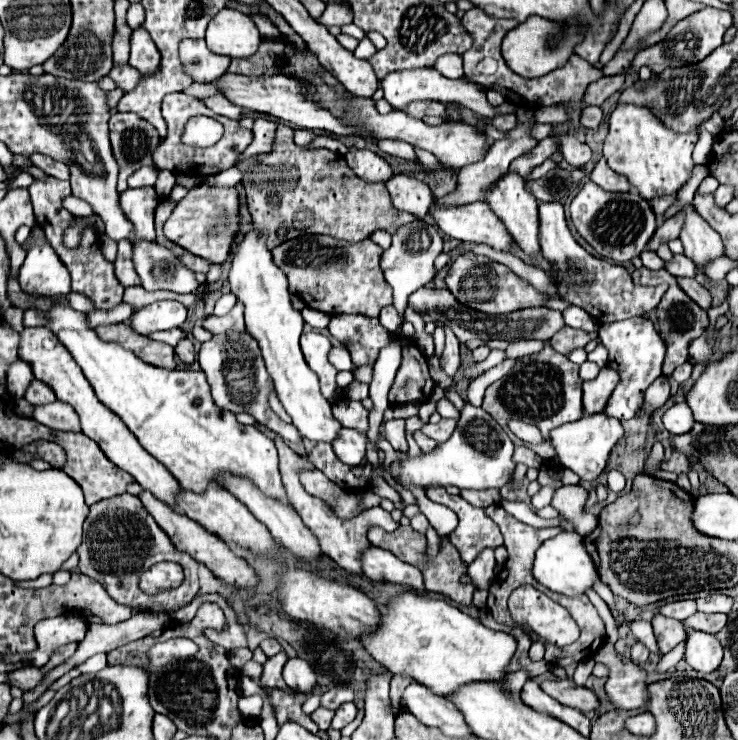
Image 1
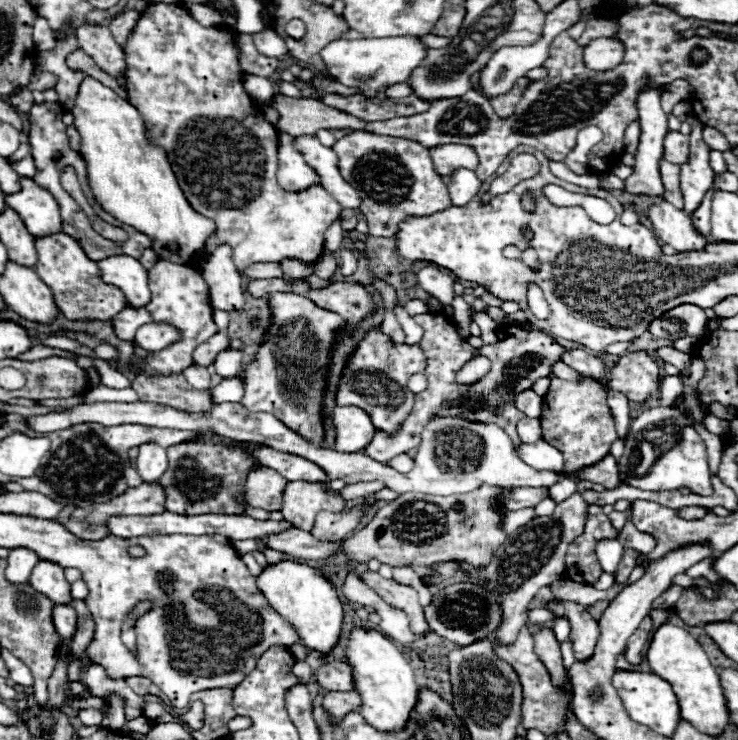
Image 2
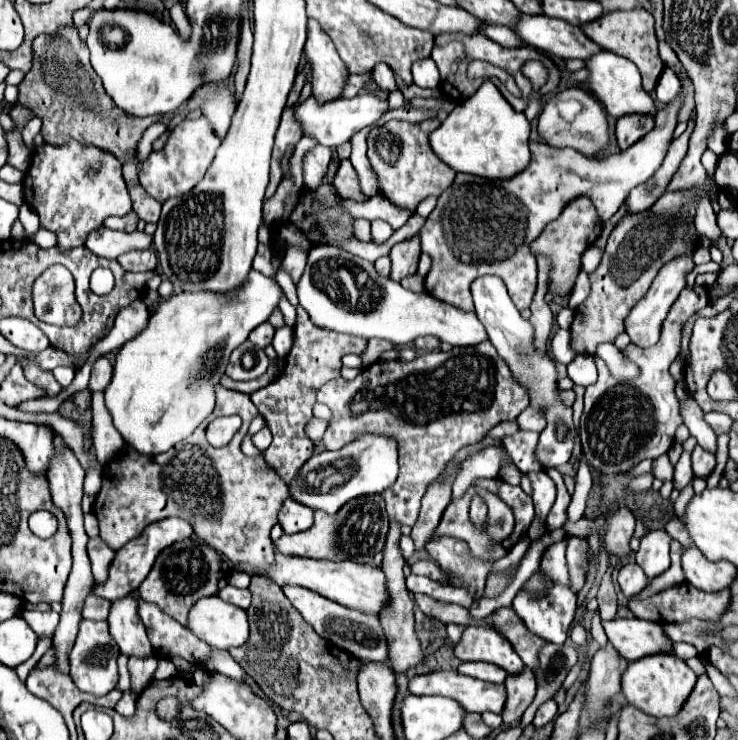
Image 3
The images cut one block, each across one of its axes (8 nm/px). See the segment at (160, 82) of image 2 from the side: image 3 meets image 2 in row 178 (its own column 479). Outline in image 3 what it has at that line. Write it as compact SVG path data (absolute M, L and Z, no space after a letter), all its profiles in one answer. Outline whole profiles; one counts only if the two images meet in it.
M680 90L680 94L672 102L668 102L664 110L660 110L656 114L654 130L648 132L648 136L644 136L644 140L638 140L632 148L628 148L628 152L610 154L606 158L588 158L572 148L570 150L568 148L552 148L552 146L546 146L544 142L530 142L530 152L532 152L530 166L524 172L516 174L516 178L512 178L512 180L484 180L484 178L472 176L472 174L456 174L456 180L452 182L452 186L448 190L444 190L440 194L436 208L430 212L424 228L420 230L422 252L426 252L432 258L432 268L426 274L426 282L424 282L426 292L430 296L436 296L438 300L450 304L450 306L464 310L464 312L474 312L470 284L478 276L494 274L504 280L508 294L518 310L530 308L532 296L536 292L536 278L538 278L536 258L530 254L530 244L540 236L540 232L546 228L546 224L550 224L552 220L556 220L560 216L560 212L566 204L570 204L572 200L576 200L580 196L586 196L592 200L600 220L608 220L612 214L616 214L620 204L626 200L628 192L632 188L644 184L660 168L660 164L668 152L668 146L674 138L672 134L678 124L678 112L682 108L682 102L684 102L684 90Z

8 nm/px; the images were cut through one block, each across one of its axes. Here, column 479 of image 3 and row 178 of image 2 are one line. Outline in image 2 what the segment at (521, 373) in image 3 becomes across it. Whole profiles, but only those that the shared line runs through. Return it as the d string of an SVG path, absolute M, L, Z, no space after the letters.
M278 132L278 182L284 190L302 190L310 184L320 184L316 172L304 162L294 146L294 136Z

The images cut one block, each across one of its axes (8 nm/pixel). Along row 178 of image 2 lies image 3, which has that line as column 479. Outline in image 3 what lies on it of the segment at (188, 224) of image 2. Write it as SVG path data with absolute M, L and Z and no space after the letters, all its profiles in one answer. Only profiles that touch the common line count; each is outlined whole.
M486 80L478 92L460 102L430 136L436 156L456 172L482 176L488 180L508 180L530 164L530 122L516 112L498 88Z

